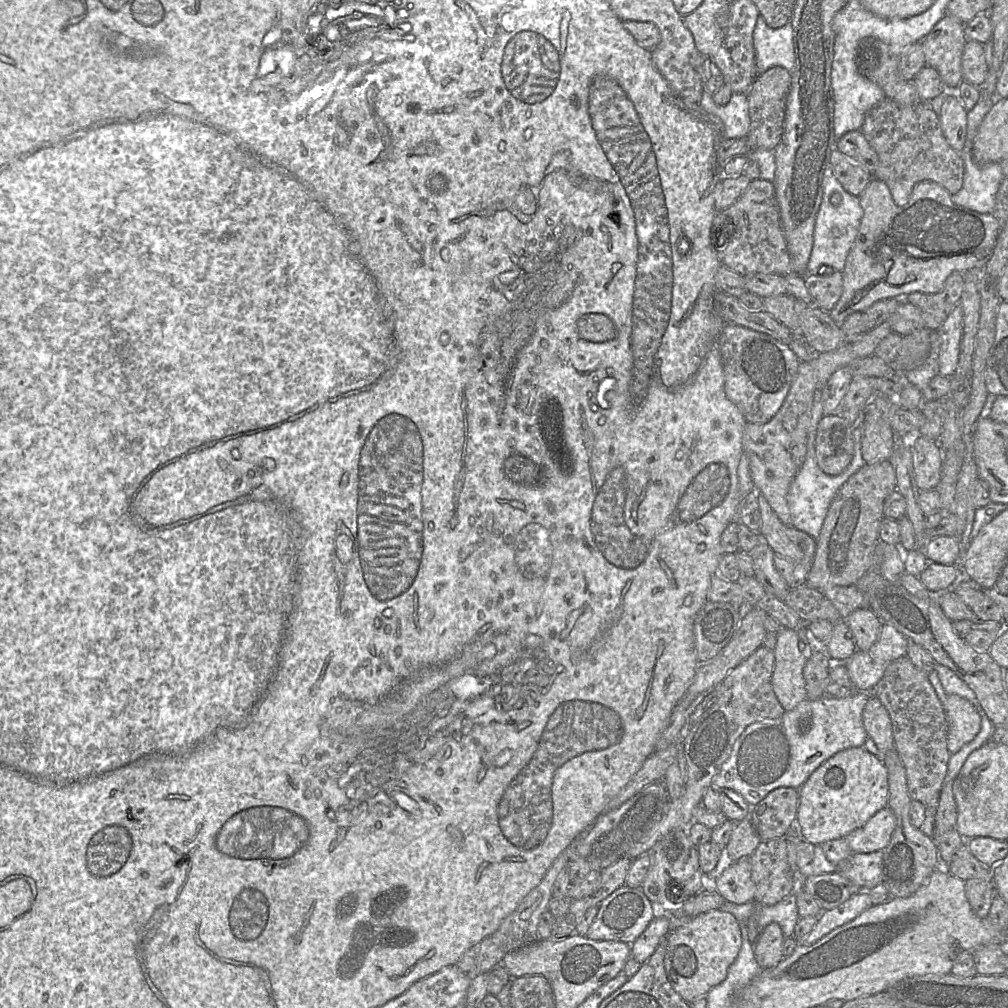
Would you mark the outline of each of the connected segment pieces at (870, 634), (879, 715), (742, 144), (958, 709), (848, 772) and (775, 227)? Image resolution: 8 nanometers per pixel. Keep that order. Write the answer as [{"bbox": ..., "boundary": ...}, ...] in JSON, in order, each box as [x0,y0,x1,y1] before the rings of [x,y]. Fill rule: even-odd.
[{"bbox":[846,607,883,651],"boundary":[[[868,607],[853,611],[846,619],[857,648],[867,651],[878,640],[883,622]]]},{"bbox":[862,695,894,757],"boundary":[[[871,695],[862,712],[864,728],[875,742],[881,757],[894,748],[892,724],[887,709],[879,698]]]},{"bbox":[718,67,791,164],"boundary":[[[772,67],[758,76],[747,94],[750,128],[743,138],[724,138],[720,144],[718,161],[723,164],[730,158],[743,155],[748,156],[756,150],[774,151],[780,143],[786,113],[787,96],[791,86],[791,73],[783,67]]]},{"bbox":[942,694,981,754],"boundary":[[[957,694],[947,695],[942,705],[948,721],[948,750],[954,754],[976,737],[981,717],[967,699]]]},{"bbox":[796,746,888,845],"boundary":[[[863,746],[842,750],[821,764],[798,790],[796,822],[805,841],[821,845],[863,826],[875,813],[888,806],[888,772],[881,758]]]},{"bbox":[711,178,794,277],"boundary":[[[760,178],[751,180],[746,190],[733,205],[717,212],[711,227],[711,241],[721,265],[726,266],[740,276],[763,273],[784,277],[794,273],[772,182]]]}]

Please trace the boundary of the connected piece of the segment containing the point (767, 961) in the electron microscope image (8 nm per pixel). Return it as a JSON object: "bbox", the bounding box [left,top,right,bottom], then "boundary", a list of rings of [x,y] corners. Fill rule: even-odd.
{"bbox":[754,922,784,969],"boundary":[[[776,922],[768,924],[754,944],[755,958],[762,969],[776,966],[783,957],[784,935]]]}

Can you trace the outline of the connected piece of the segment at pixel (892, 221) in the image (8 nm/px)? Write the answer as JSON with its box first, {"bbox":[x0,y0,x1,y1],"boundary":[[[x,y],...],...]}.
{"bbox":[829,179,1001,327],"boundary":[[[872,179],[859,196],[859,203],[863,215],[842,271],[842,294],[829,312],[838,327],[848,316],[865,312],[877,301],[894,299],[899,295],[907,296],[913,292],[936,294],[943,289],[945,280],[952,273],[981,270],[989,261],[1001,231],[999,222],[992,214],[980,214],[956,206],[951,201],[951,195],[942,186],[931,181],[915,184],[908,203],[899,207],[894,203],[886,184]]]}

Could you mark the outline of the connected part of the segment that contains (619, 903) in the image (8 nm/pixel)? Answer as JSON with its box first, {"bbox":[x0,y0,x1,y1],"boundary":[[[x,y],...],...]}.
{"bbox":[585,884,666,945],"boundary":[[[625,884],[602,900],[598,907],[598,913],[585,936],[592,940],[622,941],[630,945],[641,935],[655,916],[666,915],[659,914],[658,911],[654,910],[654,904],[652,904],[652,902],[647,898],[641,887],[631,888]]]}

